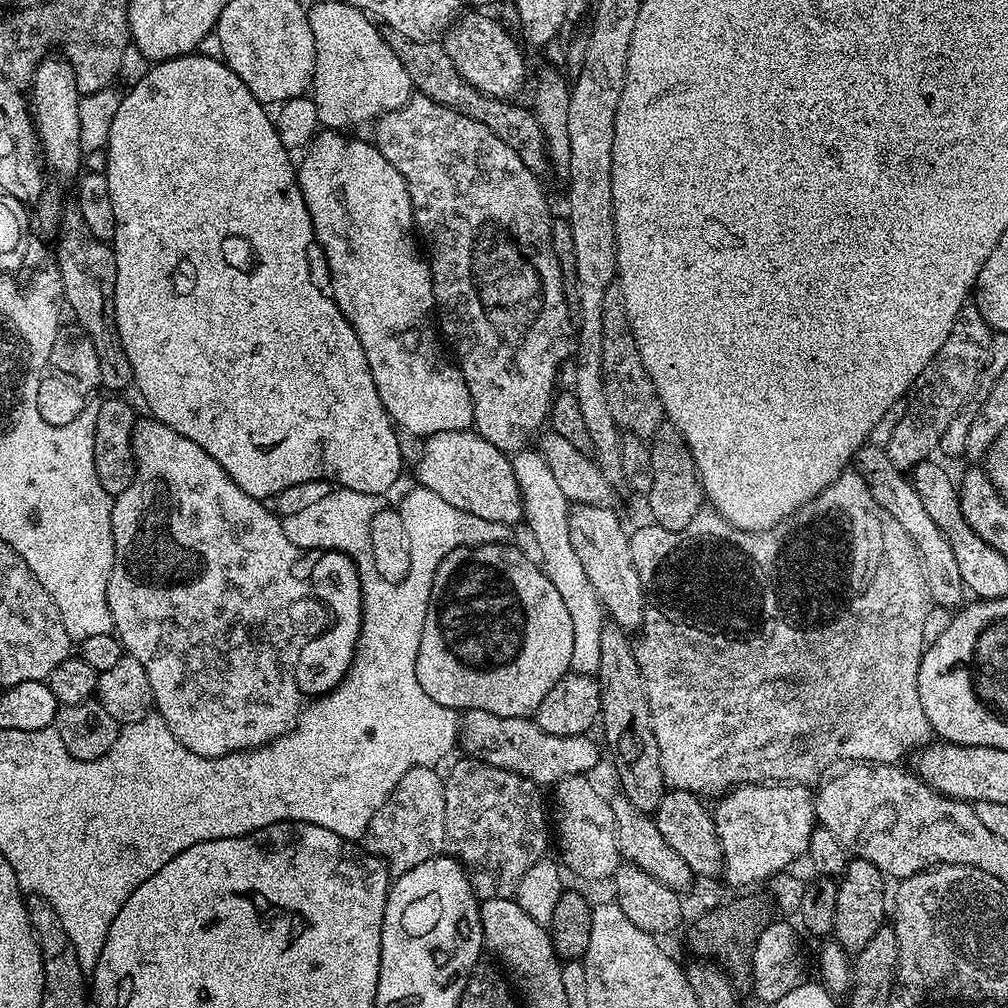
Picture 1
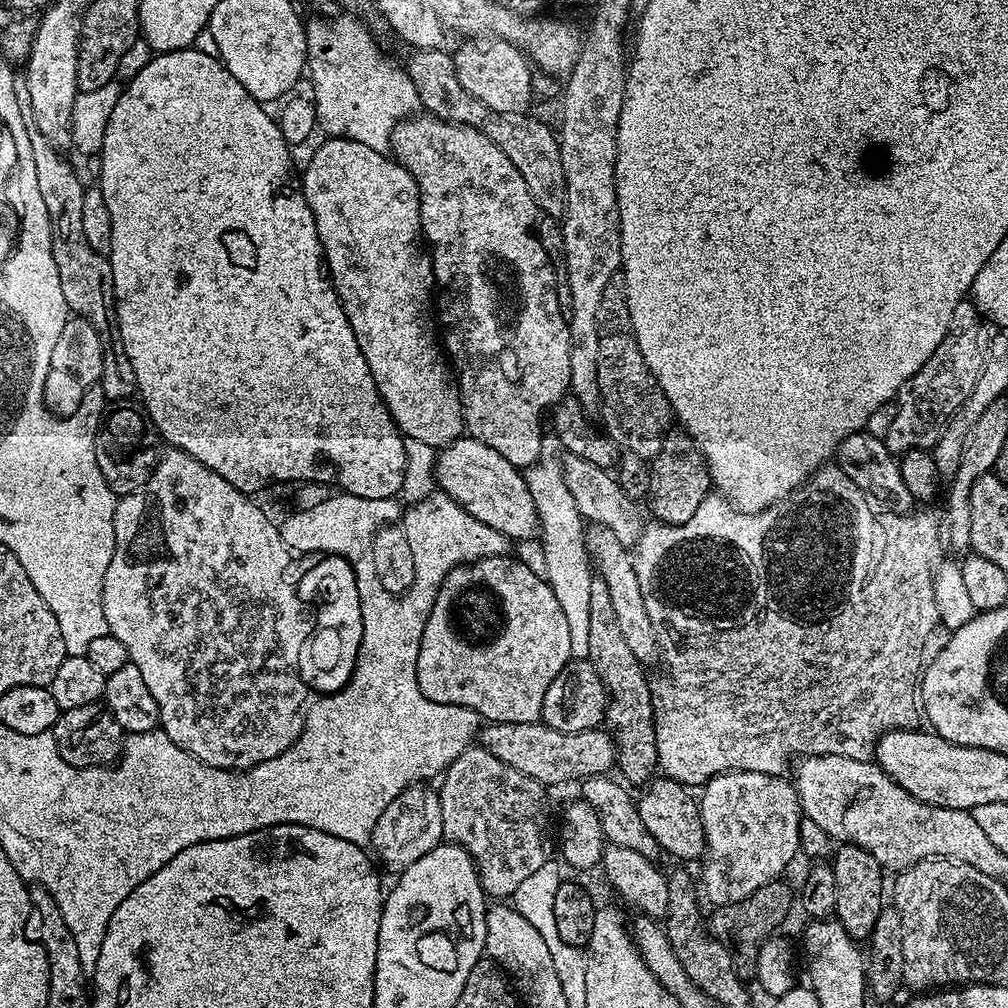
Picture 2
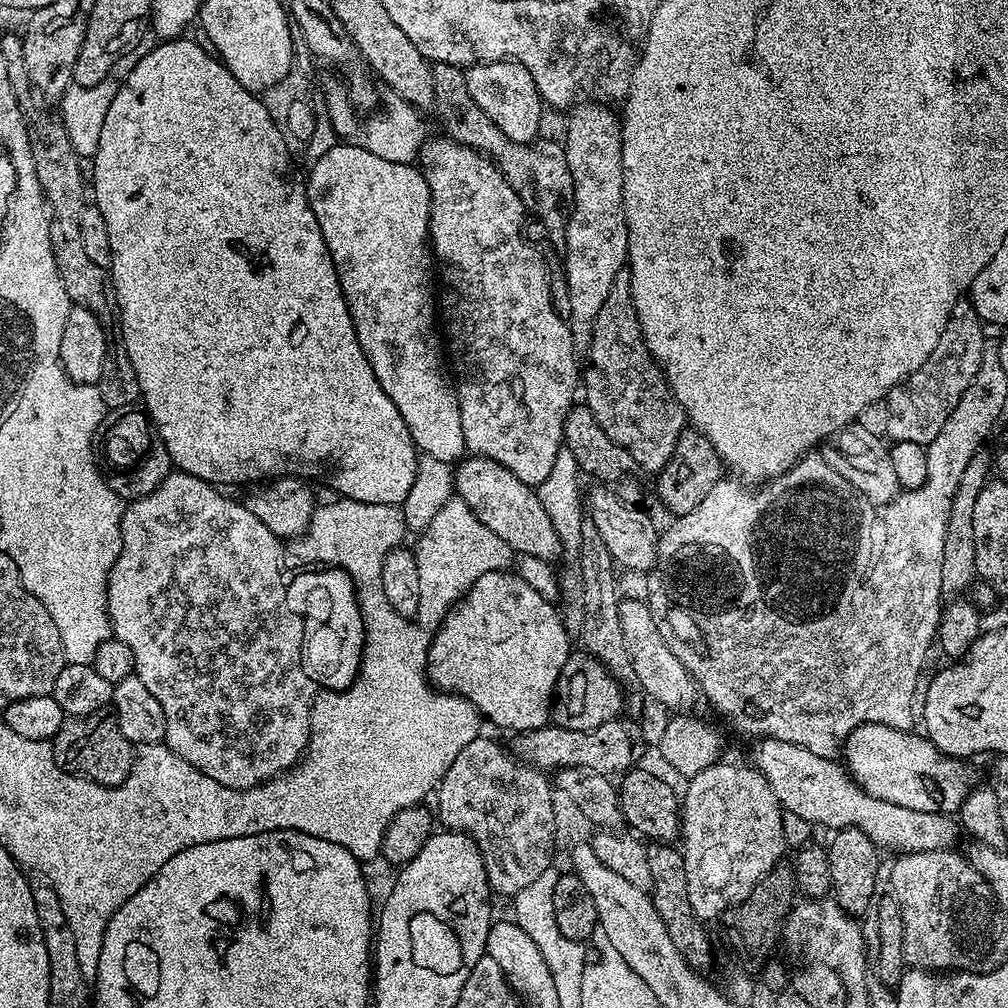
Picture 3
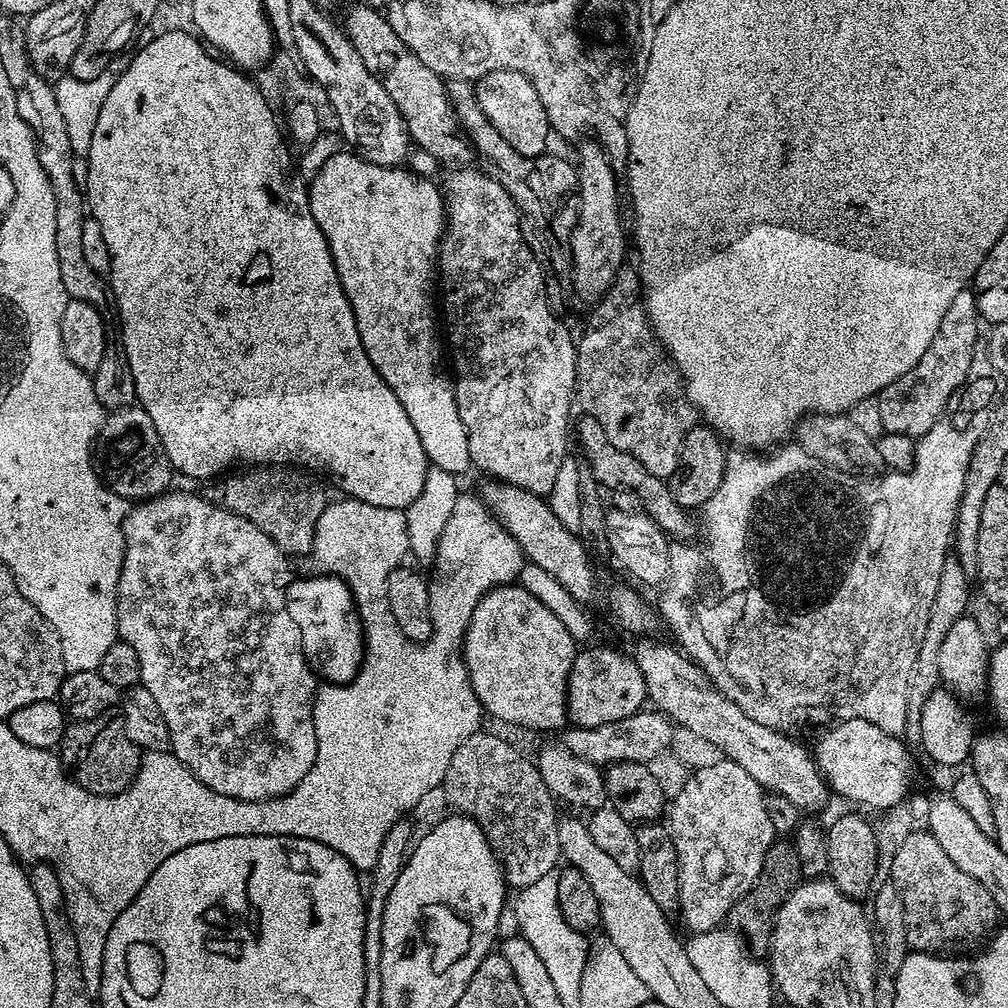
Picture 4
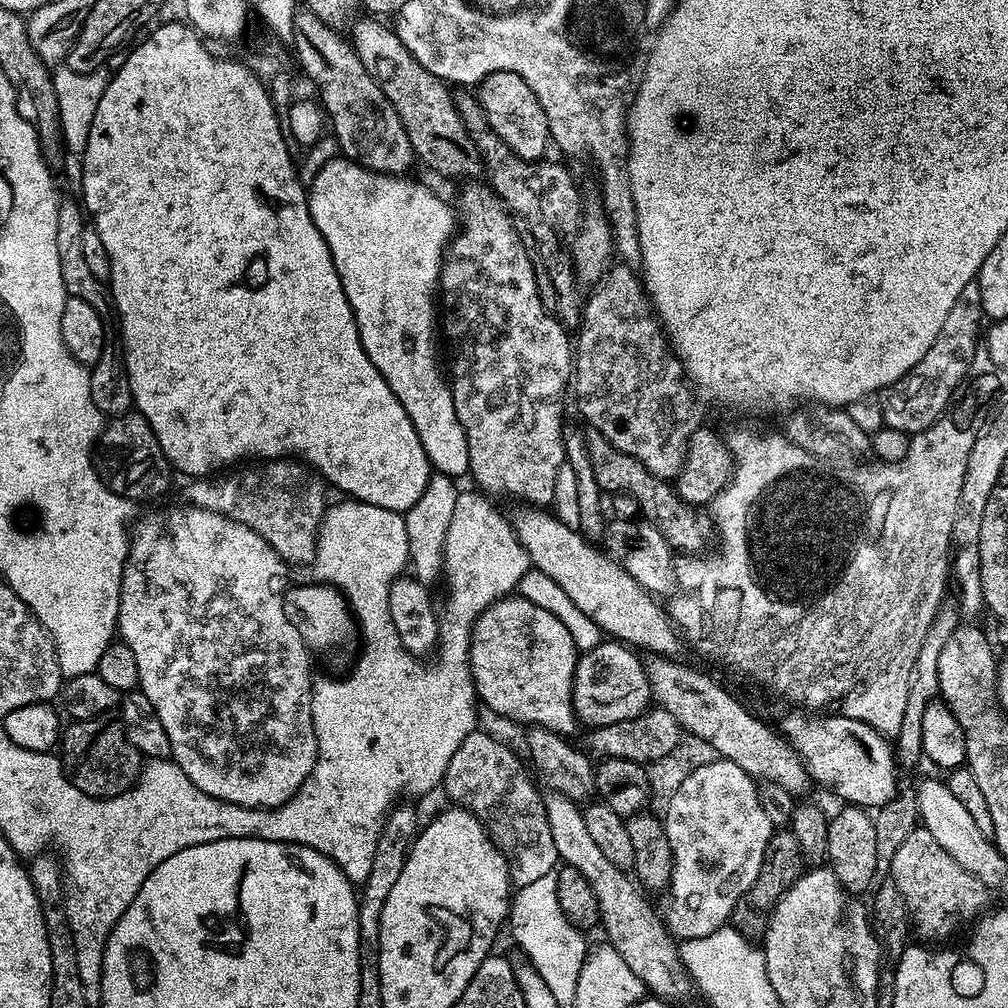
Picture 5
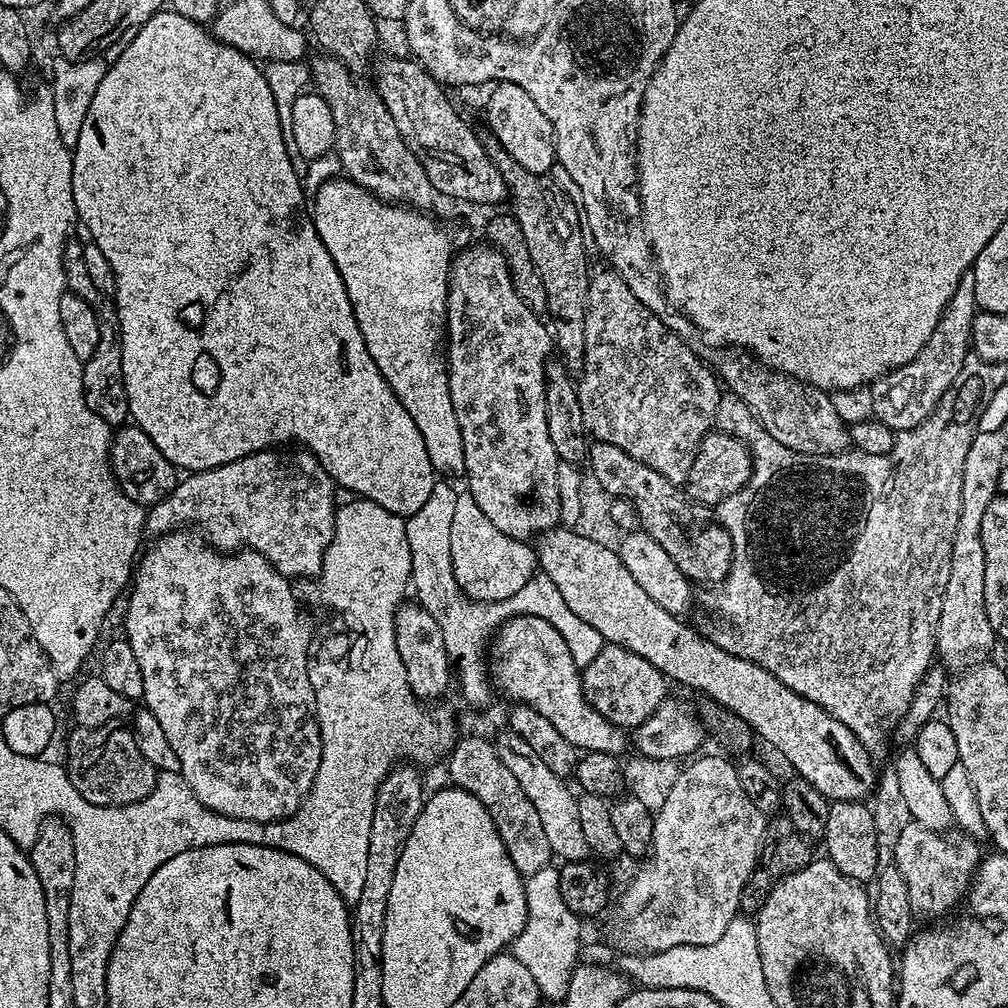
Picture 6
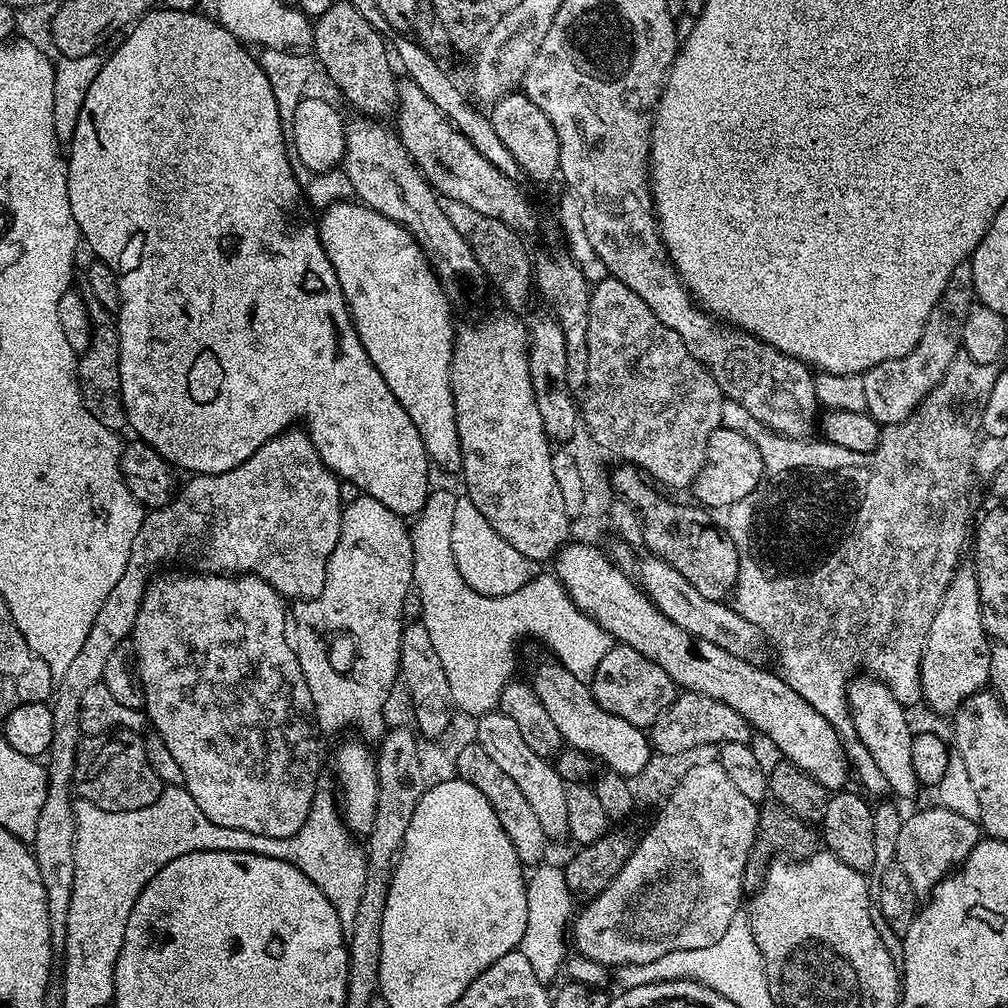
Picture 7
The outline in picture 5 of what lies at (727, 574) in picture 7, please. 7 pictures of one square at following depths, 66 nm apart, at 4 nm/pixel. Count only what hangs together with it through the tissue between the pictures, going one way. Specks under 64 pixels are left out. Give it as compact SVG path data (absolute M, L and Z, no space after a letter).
M589 431L588 453L590 466L594 466L594 478L598 482L601 493L630 494L640 507L639 515L652 524L662 534L662 538L676 554L700 554L704 547L714 540L714 525L711 515L695 504L687 502L676 493L669 481L650 474L638 458L630 458L630 454L622 454L600 432Z

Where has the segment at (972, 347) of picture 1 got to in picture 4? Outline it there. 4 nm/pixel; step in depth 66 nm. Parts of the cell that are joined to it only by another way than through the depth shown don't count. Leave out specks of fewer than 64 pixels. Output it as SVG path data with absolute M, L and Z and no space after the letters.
M965 290L957 294L954 302L946 309L942 317L942 326L938 334L934 334L934 342L922 354L922 358L902 378L890 382L876 396L878 407L882 409L882 426L885 432L894 434L906 434L913 438L919 438L938 422L942 413L948 410L950 398L956 395L972 374L974 355L972 347L980 336L981 321L976 311L976 293Z

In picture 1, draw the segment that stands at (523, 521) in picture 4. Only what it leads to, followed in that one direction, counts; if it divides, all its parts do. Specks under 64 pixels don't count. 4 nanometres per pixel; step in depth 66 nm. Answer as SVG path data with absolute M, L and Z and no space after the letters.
M446 430L427 437L420 448L420 456L414 461L419 487L438 494L450 506L458 506L466 514L478 514L478 518L486 518L492 522L502 522L516 526L524 520L524 494L521 477L512 469L509 453L498 450L486 438L482 438L475 430Z

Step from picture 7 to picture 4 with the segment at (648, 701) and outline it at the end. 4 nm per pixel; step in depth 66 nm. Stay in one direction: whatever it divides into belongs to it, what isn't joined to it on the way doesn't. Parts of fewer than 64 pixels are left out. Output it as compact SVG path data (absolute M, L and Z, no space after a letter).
M584 646L577 651L568 675L568 720L578 728L593 728L606 726L606 722L618 722L618 718L630 718L641 711L648 700L648 691L635 659L631 655L623 656L612 648L588 647L592 646Z

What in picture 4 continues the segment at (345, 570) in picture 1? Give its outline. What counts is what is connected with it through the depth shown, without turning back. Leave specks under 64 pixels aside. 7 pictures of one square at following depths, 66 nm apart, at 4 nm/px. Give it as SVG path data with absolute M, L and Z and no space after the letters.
M312 574L310 578L289 581L284 591L286 612L296 621L299 633L302 634L302 646L308 665L315 675L331 684L346 684L360 671L360 664L364 658L363 624L356 612L356 604L352 600L352 592L344 580L336 576Z

